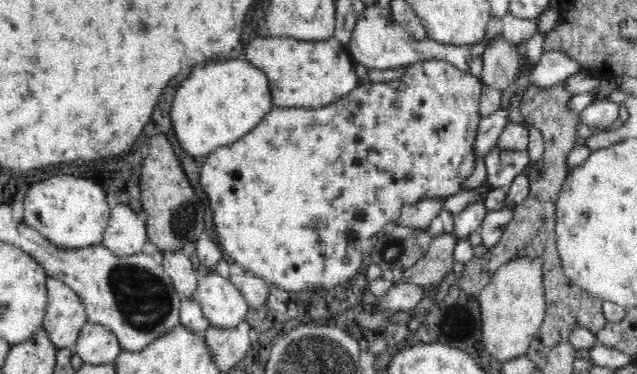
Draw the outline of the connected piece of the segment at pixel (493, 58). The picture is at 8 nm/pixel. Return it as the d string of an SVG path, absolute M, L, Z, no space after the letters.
M496 33L487 42L481 57L483 84L494 87L503 94L514 81L519 66L516 45L510 43L502 33Z

